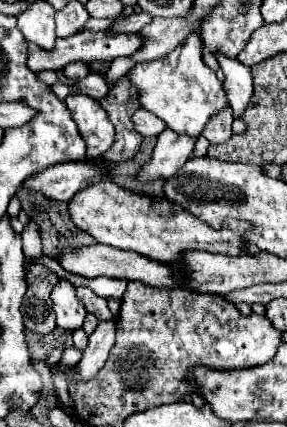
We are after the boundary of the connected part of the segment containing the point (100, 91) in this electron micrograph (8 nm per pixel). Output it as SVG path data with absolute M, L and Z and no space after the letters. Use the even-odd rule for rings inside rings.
M58 72L58 80L62 82L62 84L70 84L70 86L76 86L82 94L88 94L88 96L92 96L92 98L100 98L100 100L104 100L106 96L108 96L108 84L106 84L106 80L100 76L100 74L94 74L94 72L90 72L82 82L68 82L66 80L66 76L62 74L62 72Z

